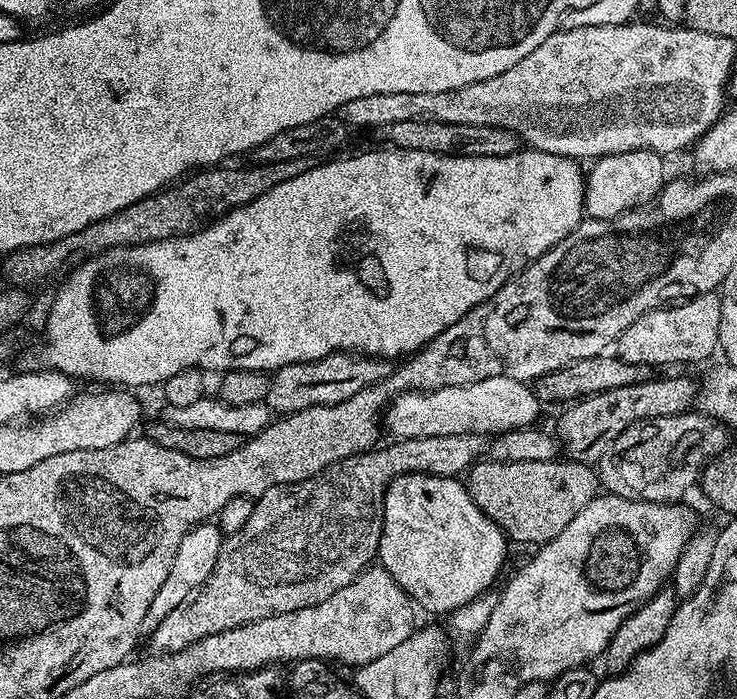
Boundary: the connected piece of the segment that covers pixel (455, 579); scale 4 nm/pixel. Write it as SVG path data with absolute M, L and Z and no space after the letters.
M412 472L409 476L399 476L386 490L384 515L380 522L378 564L423 611L425 608L428 612L451 614L466 606L466 602L474 602L474 598L489 591L504 568L508 547L510 541L504 531L486 514L482 514L467 487L457 477Z

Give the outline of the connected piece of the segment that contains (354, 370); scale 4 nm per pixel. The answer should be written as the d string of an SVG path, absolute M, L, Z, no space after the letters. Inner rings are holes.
M335 352L321 360L294 362L290 366L282 366L271 377L266 403L276 414L291 414L314 406L341 404L368 384L384 380L392 373L392 369L393 365L387 359L369 358L355 352Z

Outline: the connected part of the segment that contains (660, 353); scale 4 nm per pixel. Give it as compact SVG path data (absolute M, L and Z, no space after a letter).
M704 292L690 300L642 314L638 322L626 326L623 334L616 339L614 352L628 364L696 364L719 349L721 322L719 295Z

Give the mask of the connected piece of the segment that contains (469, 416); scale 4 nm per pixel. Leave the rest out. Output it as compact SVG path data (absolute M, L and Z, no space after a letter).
M505 376L482 378L482 382L446 386L433 392L404 392L388 405L382 420L396 438L442 434L478 434L492 438L515 428L535 425L540 416L539 398L537 389L523 380Z

